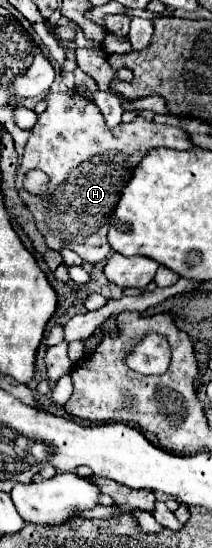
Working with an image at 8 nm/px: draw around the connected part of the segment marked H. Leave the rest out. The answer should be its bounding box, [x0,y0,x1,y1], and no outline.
[16,92,196,264]

